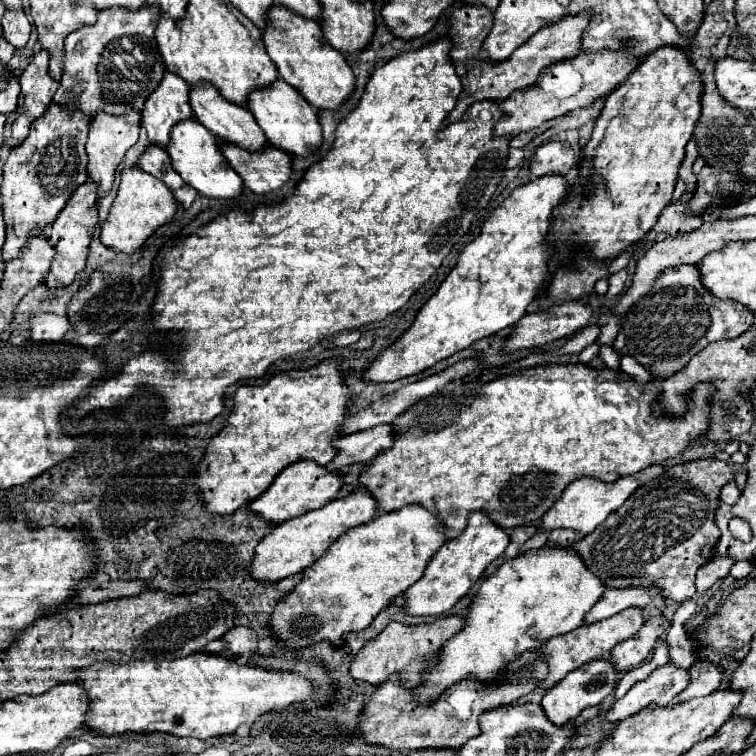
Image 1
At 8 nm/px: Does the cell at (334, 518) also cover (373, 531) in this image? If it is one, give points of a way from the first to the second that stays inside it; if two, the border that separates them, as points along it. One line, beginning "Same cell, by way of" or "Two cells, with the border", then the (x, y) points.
Two cells, with the border (322, 556), (326, 554), (327, 549), (342, 534), (348, 532), (350, 528), (370, 522), (370, 520), (373, 520), (378, 515), (378, 512)

